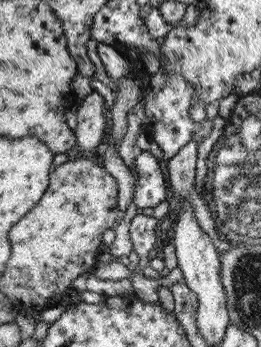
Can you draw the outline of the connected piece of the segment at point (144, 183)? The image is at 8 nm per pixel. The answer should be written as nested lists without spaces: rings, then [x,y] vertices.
[[[145,150],[139,152],[133,162],[138,182],[131,202],[136,208],[153,208],[165,199],[165,178],[159,162]]]

